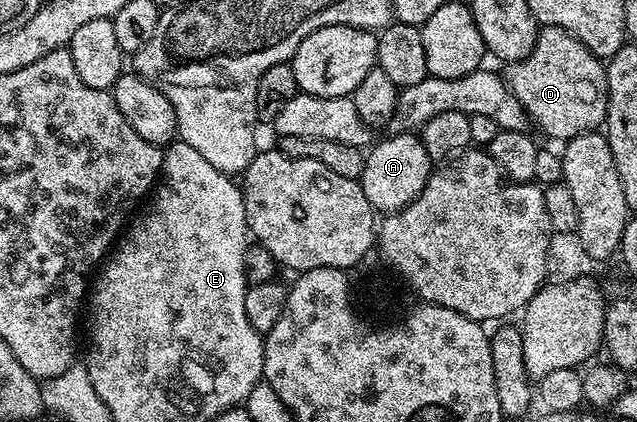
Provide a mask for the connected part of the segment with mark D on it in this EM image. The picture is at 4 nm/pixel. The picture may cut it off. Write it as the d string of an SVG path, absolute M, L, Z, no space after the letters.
M543 27L533 49L524 59L510 64L505 71L507 90L521 101L528 120L551 139L566 141L587 131L599 131L607 122L607 68L585 44L560 27Z

